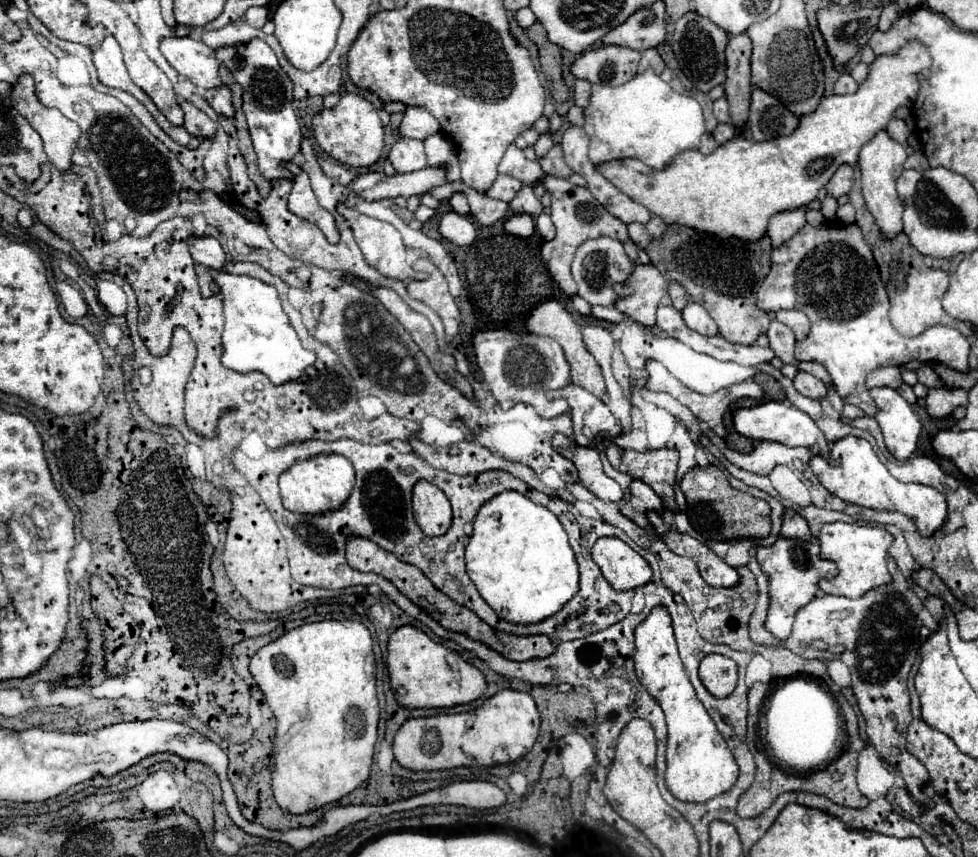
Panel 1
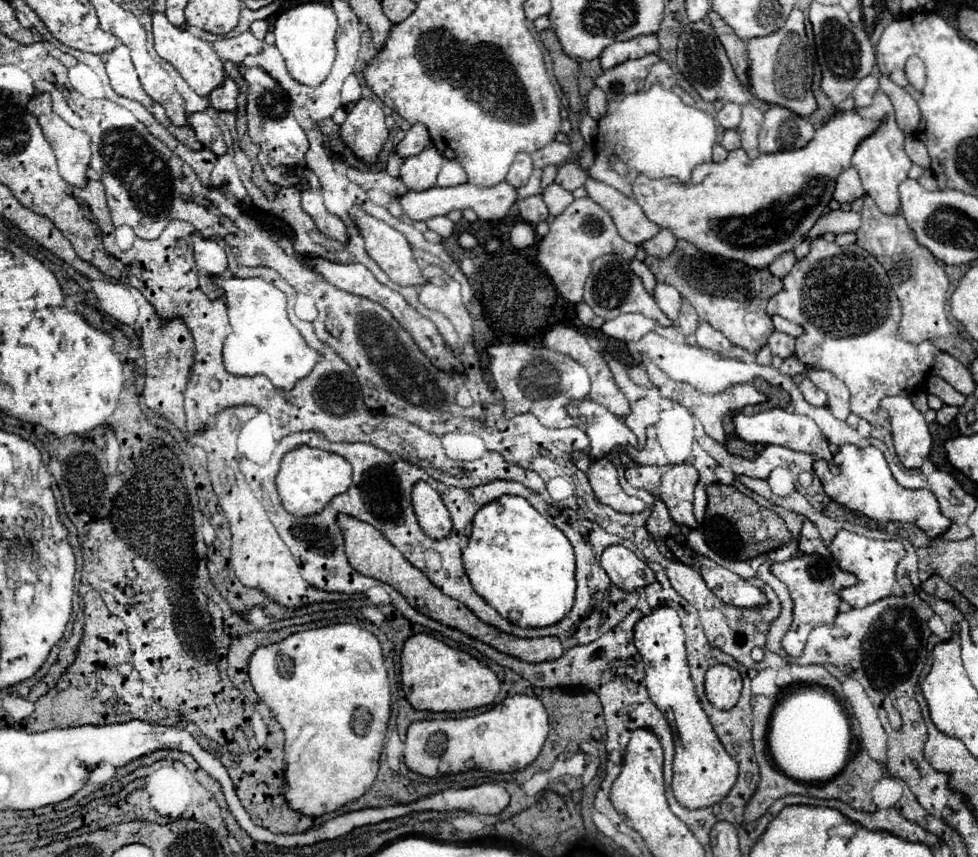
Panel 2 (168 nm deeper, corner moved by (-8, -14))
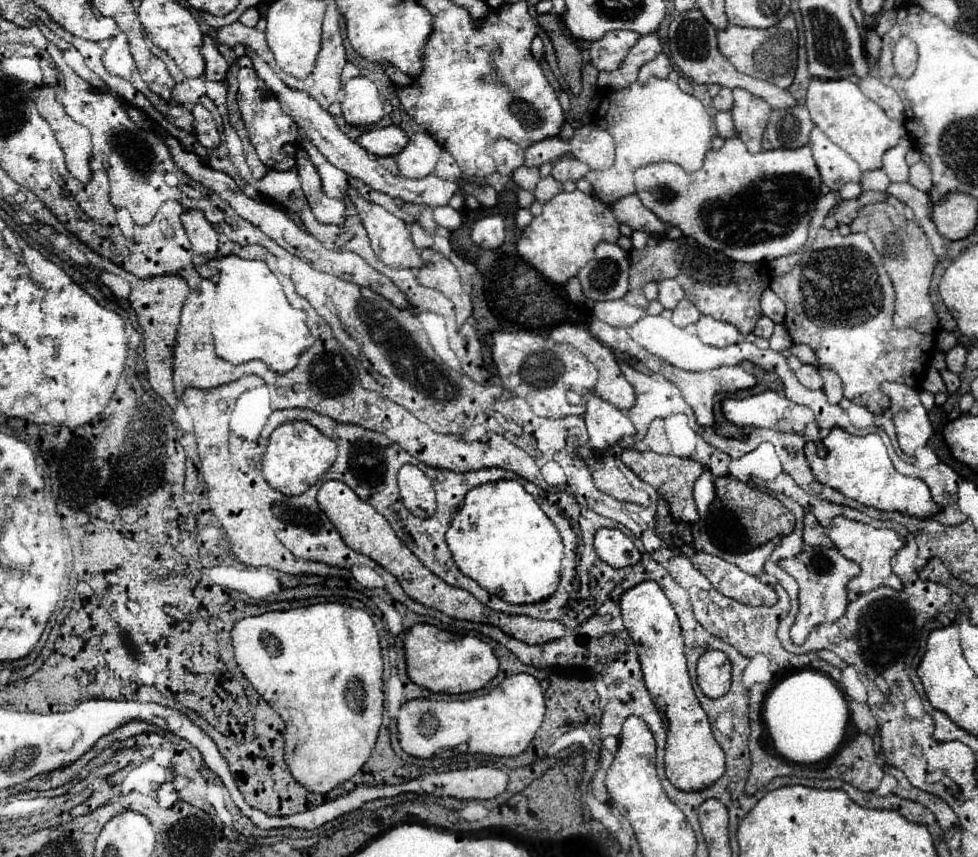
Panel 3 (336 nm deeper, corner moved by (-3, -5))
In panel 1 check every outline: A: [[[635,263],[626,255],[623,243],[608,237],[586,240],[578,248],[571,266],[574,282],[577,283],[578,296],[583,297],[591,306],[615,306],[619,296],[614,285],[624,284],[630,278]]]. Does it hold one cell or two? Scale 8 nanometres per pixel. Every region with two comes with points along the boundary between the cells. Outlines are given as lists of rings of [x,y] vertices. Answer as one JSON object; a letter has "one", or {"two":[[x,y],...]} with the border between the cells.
{"A":"one"}

